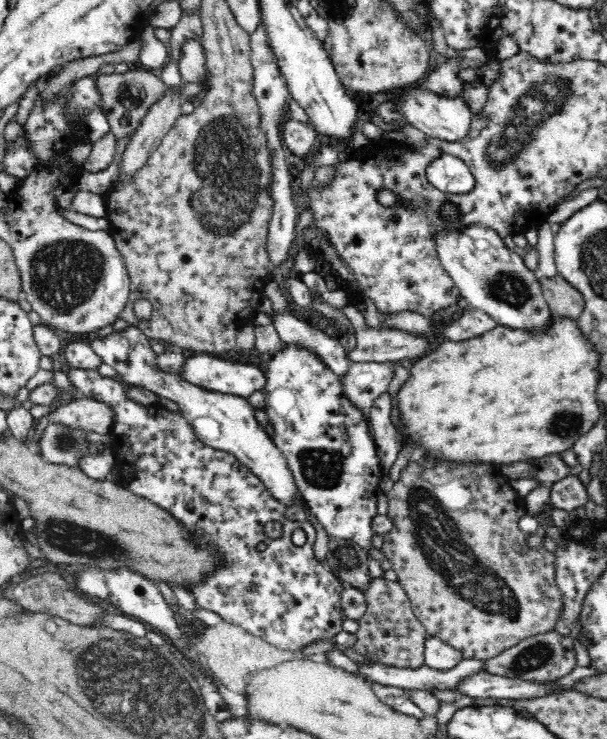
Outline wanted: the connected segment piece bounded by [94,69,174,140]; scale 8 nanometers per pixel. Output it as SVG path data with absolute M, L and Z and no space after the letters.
M129 69L124 74L114 72L112 74L96 75L95 77L96 82L98 82L98 90L100 90L102 100L104 100L102 114L106 116L111 133L115 135L117 140L130 138L141 126L143 118L148 114L153 104L162 100L166 93L174 88L166 85L156 71Z

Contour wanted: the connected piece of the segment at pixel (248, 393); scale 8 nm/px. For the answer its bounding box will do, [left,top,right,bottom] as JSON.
[182,354,268,401]

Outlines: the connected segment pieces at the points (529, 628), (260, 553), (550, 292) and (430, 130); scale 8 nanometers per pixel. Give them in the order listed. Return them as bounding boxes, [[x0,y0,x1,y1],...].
[[383,454,563,660],[69,369,346,653],[539,273,585,318],[399,85,474,143]]

